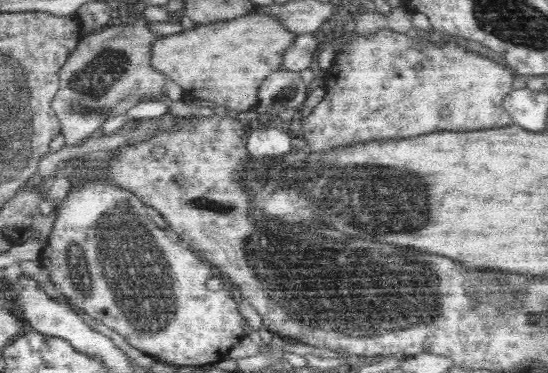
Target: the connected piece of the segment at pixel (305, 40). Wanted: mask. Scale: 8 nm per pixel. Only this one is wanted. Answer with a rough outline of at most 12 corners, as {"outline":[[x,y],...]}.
{"outline":[[307,33],[283,52],[280,68],[309,68],[319,48],[319,33]]}

